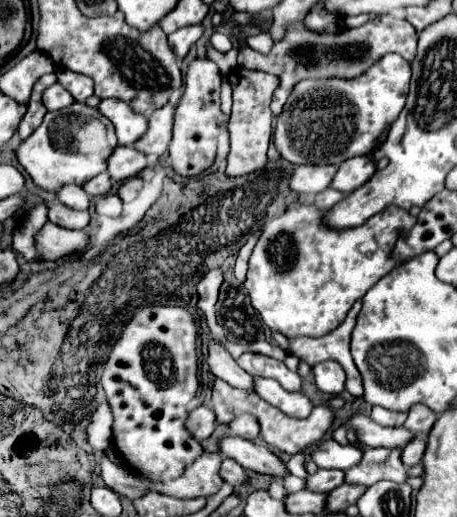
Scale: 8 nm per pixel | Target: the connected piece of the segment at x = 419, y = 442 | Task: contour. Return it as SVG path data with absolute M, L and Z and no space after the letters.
M417 434L411 442L407 442L407 446L403 448L403 454L401 454L401 460L405 466L415 466L421 462L423 458L423 452L425 452L425 436L423 434Z

